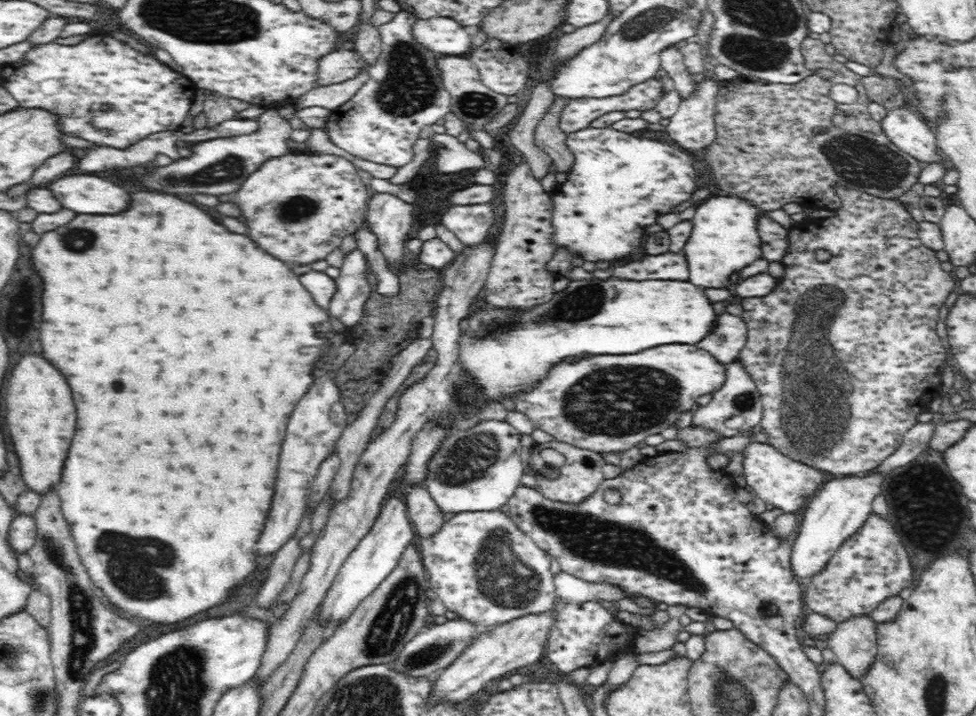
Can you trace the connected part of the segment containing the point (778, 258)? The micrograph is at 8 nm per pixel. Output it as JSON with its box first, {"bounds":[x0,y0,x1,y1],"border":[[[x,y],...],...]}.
{"bounds":[758,213,788,262],"border":[[[766,213],[762,224],[758,224],[760,240],[762,240],[762,252],[769,262],[781,262],[788,253],[788,229],[774,222]]]}

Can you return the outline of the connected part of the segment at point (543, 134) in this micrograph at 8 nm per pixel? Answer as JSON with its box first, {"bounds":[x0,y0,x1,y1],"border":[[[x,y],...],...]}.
{"bounds":[534,95,574,177],"border":[[[556,95],[548,112],[534,129],[534,140],[538,148],[546,151],[552,162],[556,165],[559,177],[568,172],[574,155],[567,150],[565,143],[566,133],[560,129],[560,110],[568,104],[568,97]]]}

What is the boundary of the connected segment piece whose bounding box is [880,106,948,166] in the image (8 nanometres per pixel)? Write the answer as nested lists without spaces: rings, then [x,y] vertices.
[[[904,106],[887,109],[880,126],[892,143],[914,156],[923,165],[942,162],[948,166],[948,162],[942,160],[942,156],[938,154],[934,131],[920,117],[919,113],[914,114]]]

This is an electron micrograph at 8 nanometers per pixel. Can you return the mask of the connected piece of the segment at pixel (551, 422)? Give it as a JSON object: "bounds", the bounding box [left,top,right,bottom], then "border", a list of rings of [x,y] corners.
{"bounds":[513,344,725,454],"border":[[[670,344],[648,348],[636,356],[600,355],[559,363],[533,391],[518,395],[513,402],[516,410],[525,414],[535,428],[551,434],[556,441],[604,454],[621,453],[644,441],[650,434],[660,434],[672,426],[683,412],[690,411],[696,399],[718,392],[724,382],[725,366],[704,350],[688,344]]]}

